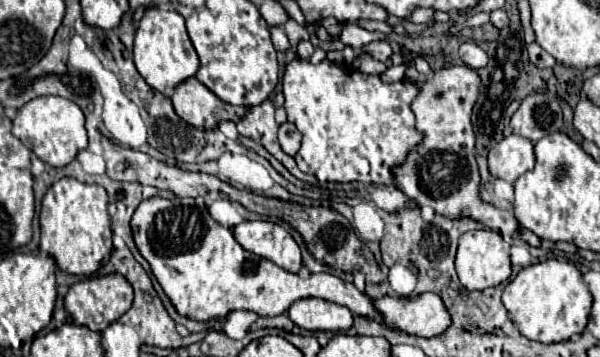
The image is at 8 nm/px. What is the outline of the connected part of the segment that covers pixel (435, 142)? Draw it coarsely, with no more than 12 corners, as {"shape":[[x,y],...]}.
{"shape":[[445,66],[411,110],[423,140],[393,166],[417,206],[511,236],[479,194],[471,124],[481,76]]}

